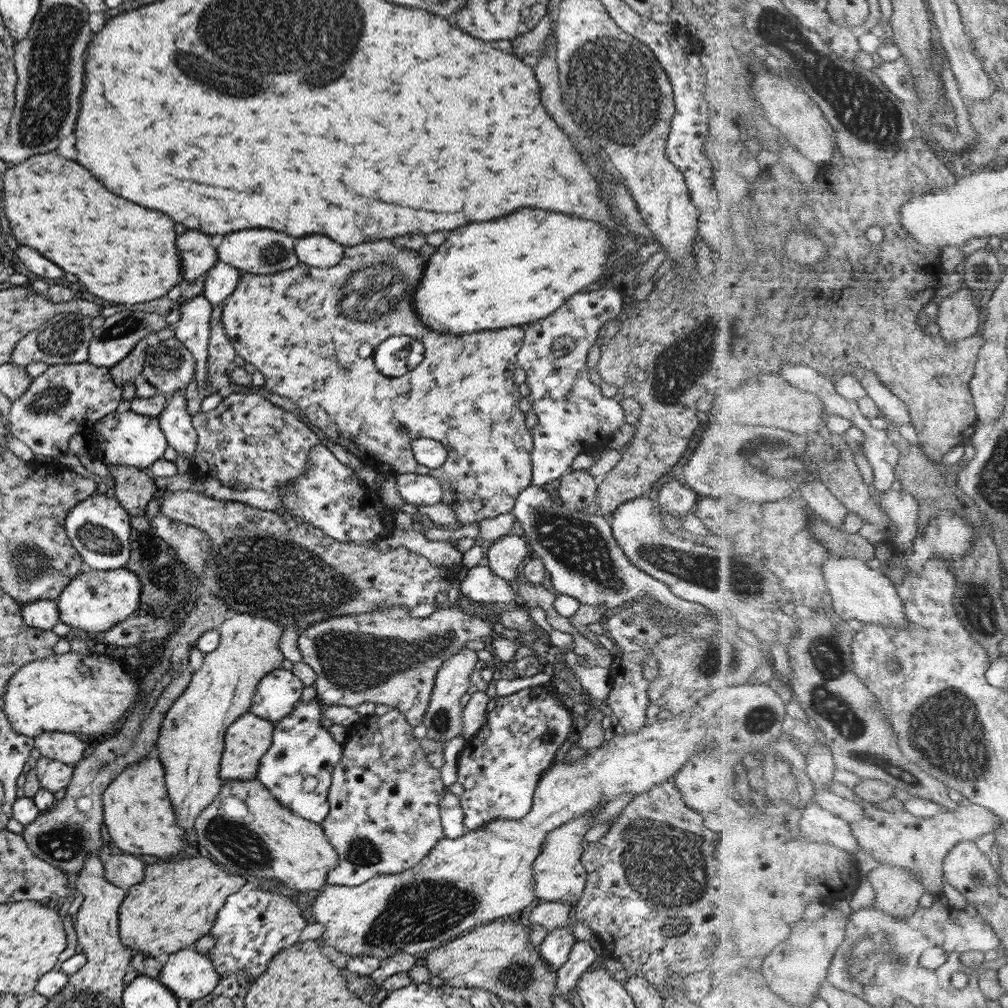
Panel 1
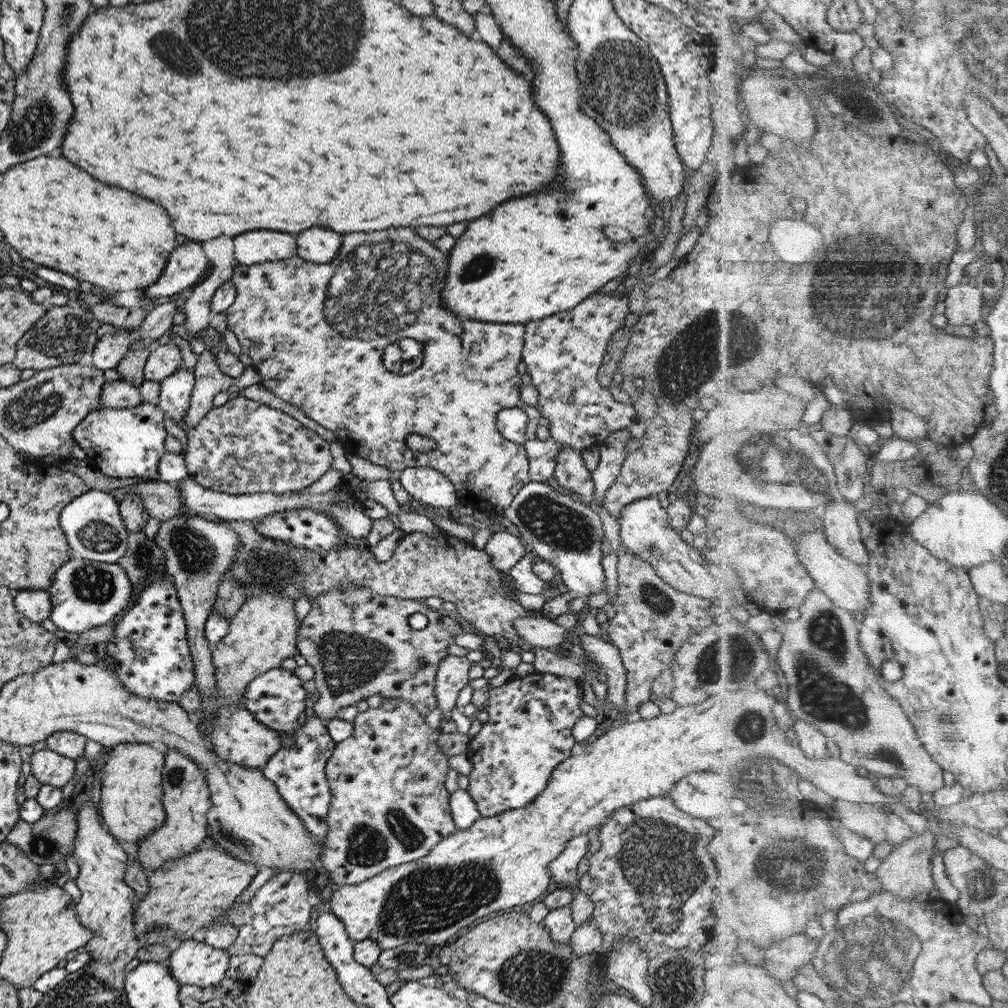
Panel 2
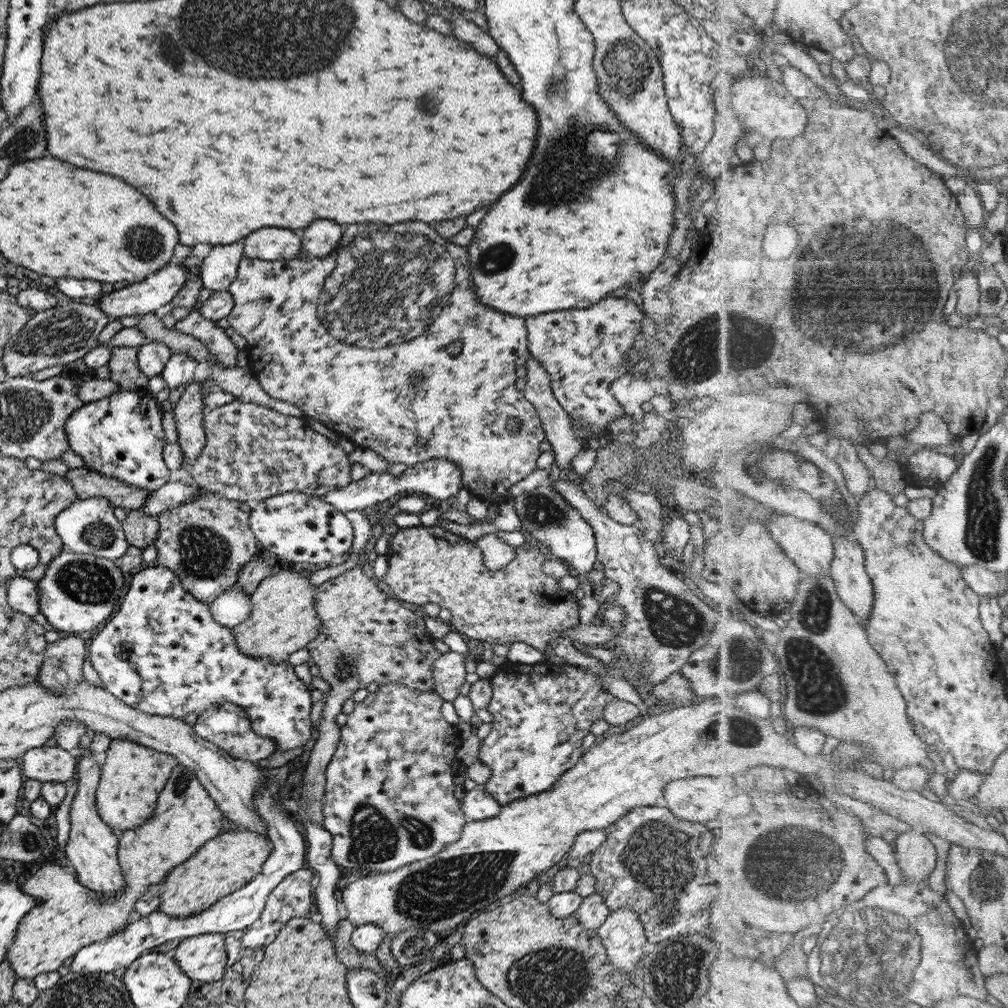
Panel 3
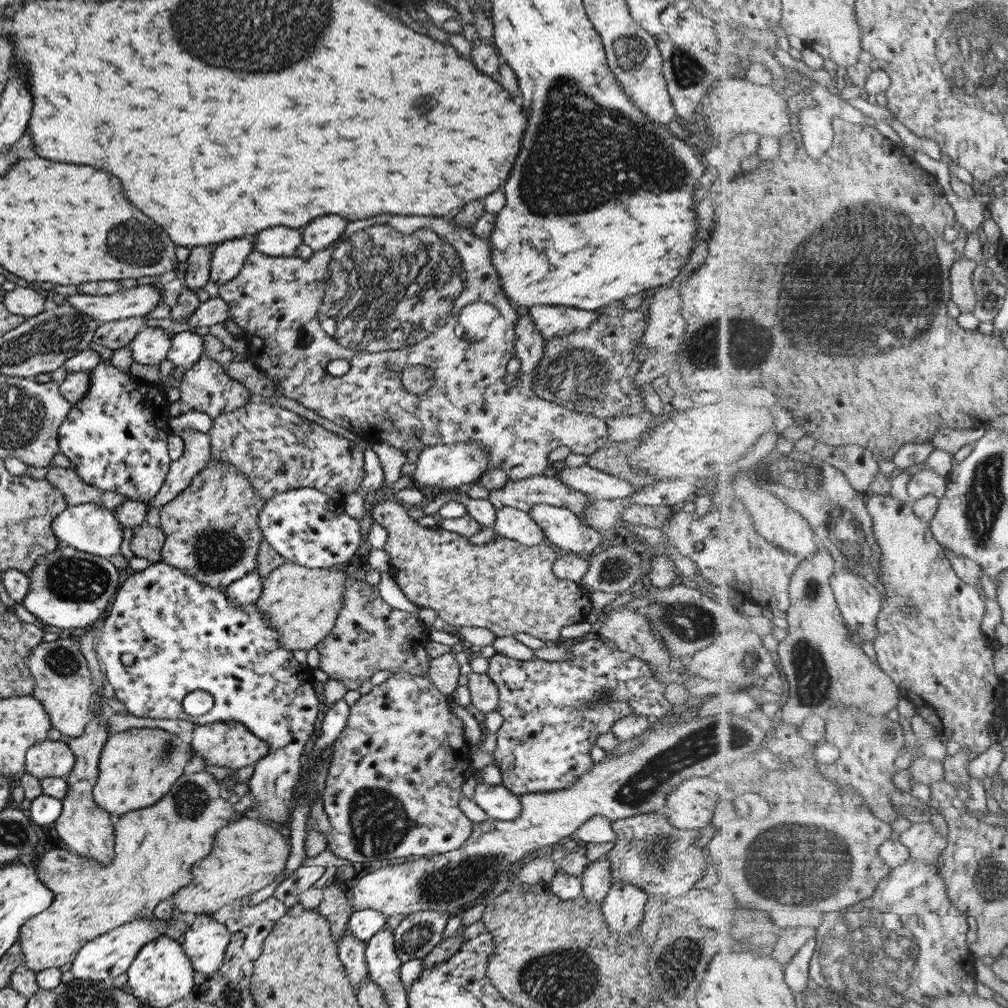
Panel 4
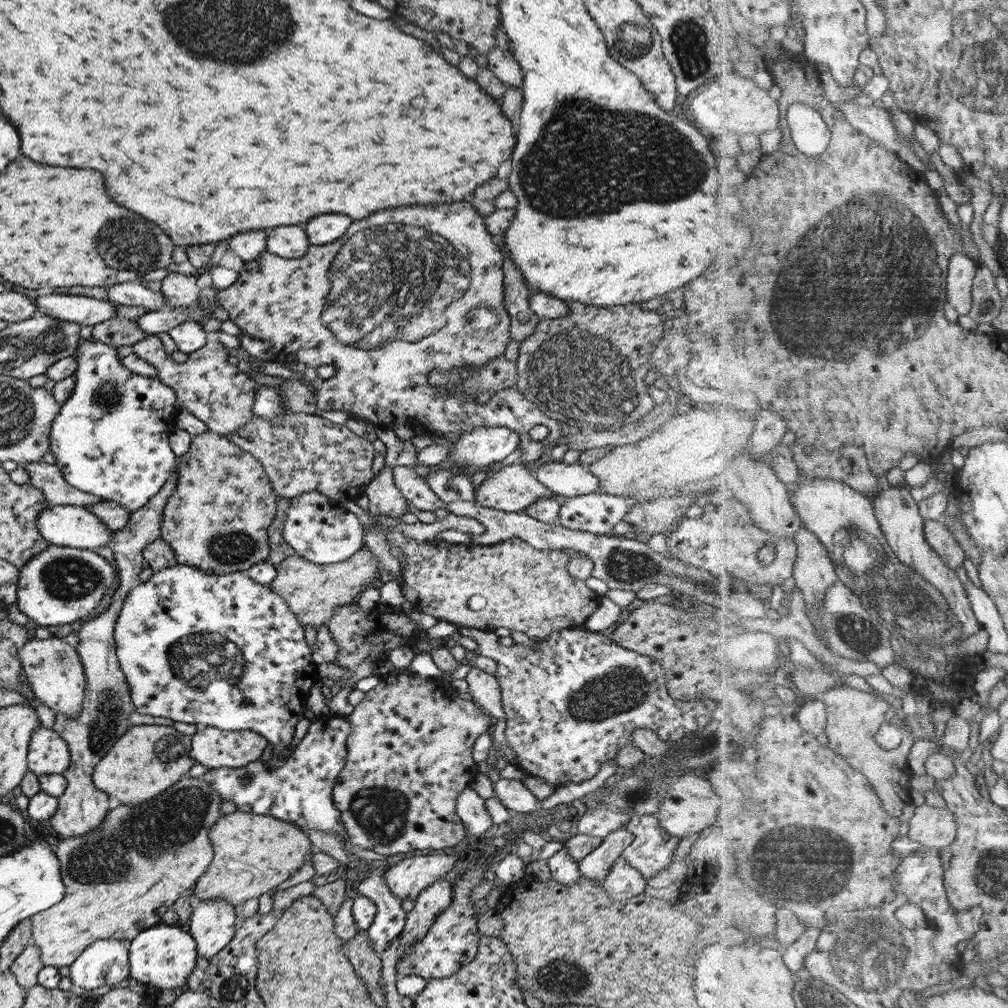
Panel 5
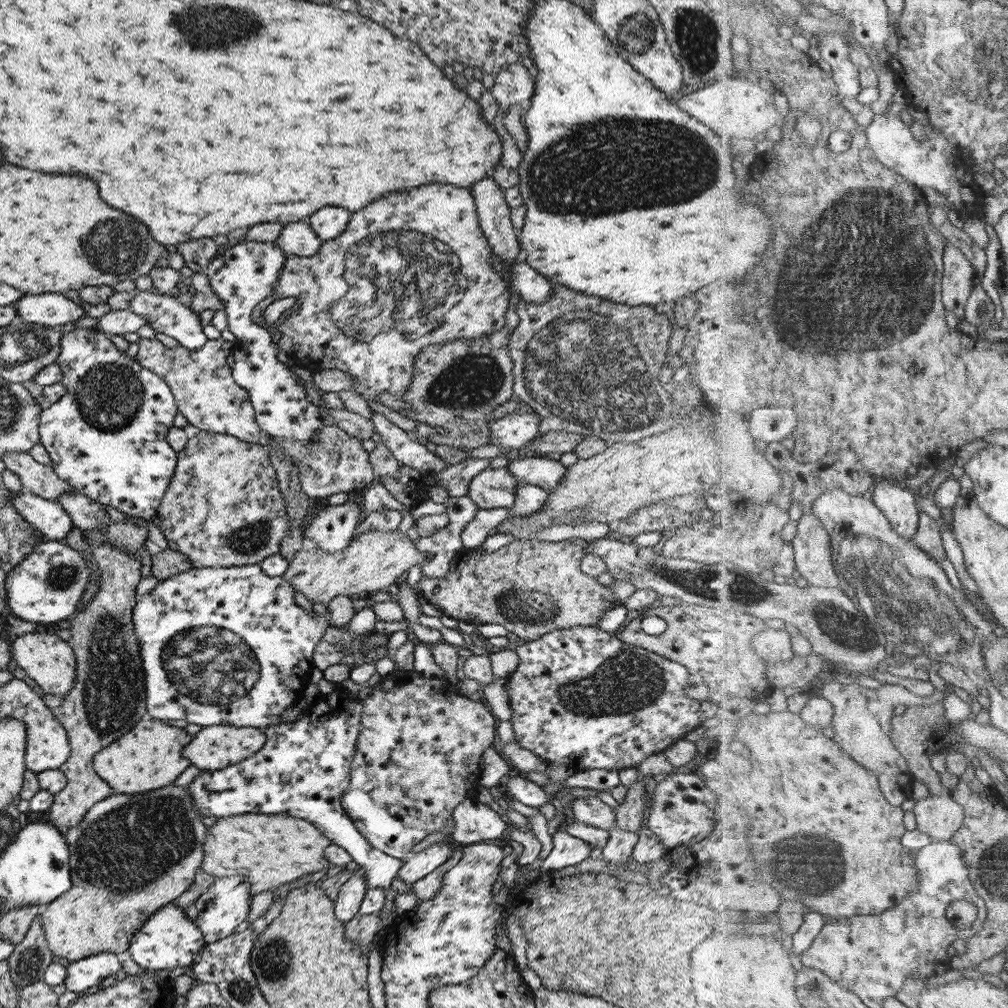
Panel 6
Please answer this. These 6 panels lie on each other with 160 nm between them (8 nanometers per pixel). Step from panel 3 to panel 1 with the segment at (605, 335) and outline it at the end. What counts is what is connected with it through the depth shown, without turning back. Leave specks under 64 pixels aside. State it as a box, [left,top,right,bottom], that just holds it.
[516,290,624,487]

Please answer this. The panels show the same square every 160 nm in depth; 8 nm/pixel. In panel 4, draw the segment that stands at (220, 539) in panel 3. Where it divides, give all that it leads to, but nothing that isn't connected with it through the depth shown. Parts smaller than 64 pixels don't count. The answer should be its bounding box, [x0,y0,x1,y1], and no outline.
[159,459,264,588]

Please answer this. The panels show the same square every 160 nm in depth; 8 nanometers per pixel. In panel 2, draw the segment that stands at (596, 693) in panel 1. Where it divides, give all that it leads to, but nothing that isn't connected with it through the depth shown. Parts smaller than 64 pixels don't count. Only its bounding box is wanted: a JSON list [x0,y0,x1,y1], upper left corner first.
[507,552,561,598]

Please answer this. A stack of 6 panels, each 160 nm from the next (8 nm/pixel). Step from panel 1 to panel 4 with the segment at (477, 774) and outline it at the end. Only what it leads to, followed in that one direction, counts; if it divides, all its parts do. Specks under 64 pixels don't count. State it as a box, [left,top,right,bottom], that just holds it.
[486,639,716,796]

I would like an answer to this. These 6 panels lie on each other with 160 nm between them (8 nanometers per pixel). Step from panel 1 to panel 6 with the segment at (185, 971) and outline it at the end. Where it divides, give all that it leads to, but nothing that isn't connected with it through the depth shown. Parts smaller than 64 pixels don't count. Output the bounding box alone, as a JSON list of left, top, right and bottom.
[193,876,250,944]

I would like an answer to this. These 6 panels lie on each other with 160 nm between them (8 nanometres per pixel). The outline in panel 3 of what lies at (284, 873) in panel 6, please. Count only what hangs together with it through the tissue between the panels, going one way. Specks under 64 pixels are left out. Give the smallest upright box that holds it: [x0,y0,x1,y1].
[158,829,271,918]

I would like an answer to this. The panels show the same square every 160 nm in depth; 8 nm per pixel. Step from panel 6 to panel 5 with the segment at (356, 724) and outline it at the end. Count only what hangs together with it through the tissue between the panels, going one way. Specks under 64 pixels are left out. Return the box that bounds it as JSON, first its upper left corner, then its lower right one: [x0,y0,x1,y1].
[199,712,406,956]

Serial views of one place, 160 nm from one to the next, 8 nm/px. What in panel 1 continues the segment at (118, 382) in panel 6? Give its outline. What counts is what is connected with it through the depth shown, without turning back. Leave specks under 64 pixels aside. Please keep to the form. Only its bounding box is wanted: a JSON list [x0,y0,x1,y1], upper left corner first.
[85,408,167,470]

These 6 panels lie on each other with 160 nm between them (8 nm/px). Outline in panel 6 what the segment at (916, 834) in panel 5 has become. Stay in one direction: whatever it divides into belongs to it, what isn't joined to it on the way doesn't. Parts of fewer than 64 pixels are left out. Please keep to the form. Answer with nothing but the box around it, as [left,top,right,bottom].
[914,791,965,842]

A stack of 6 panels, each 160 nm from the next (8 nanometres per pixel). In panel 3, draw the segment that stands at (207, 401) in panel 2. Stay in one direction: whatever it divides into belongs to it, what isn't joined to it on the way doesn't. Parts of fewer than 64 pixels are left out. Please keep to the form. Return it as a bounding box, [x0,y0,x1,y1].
[159,382,207,470]

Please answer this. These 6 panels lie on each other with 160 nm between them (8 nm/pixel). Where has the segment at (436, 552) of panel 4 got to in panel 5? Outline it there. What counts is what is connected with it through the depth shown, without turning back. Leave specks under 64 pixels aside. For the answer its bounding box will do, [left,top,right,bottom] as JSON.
[363,468,602,640]

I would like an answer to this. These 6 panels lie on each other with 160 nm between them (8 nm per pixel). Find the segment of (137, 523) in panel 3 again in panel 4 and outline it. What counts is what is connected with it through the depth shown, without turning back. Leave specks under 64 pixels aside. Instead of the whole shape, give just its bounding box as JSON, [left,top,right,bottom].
[130,520,164,563]

